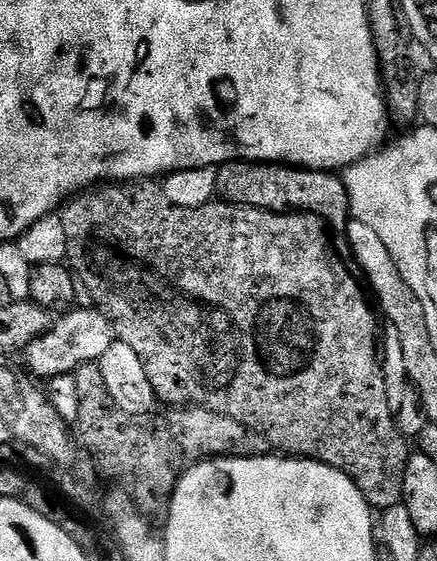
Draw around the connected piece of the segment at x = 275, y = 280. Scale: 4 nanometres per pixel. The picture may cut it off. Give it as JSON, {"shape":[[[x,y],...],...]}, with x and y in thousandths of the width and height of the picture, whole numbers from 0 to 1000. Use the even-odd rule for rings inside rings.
{"shape":[[[346,319],[293,323],[288,326],[245,326],[233,333],[211,333],[192,342],[178,344],[178,348],[151,360],[140,385],[156,428],[156,440],[160,444],[158,465],[167,474],[169,485],[176,488],[178,499],[199,515],[199,529],[206,531],[206,535],[217,535],[211,537],[215,549],[233,554],[249,569],[249,576],[263,585],[265,602],[286,611],[295,611],[295,619],[304,619],[304,626],[314,626],[316,636],[323,638],[325,651],[332,652],[332,668],[341,668],[341,683],[350,683],[350,697],[355,699],[357,709],[362,709],[371,720],[375,715],[382,725],[458,722],[478,733],[497,733],[506,740],[524,740],[524,747],[542,747],[542,754],[561,754],[565,766],[577,772],[595,772],[627,799],[629,793],[638,799],[632,802],[645,804],[650,809],[668,815],[707,822],[730,822],[737,829],[755,832],[764,841],[785,843],[794,848],[794,856],[810,861],[812,870],[826,875],[833,895],[847,900],[851,909],[874,911],[920,895],[927,832],[931,831],[931,822],[941,816],[943,802],[938,799],[931,800],[931,793],[936,793],[934,781],[922,779],[918,768],[904,759],[904,736],[890,725],[890,702],[881,699],[881,668],[876,667],[876,645],[872,642],[872,615],[863,606],[863,595],[870,592],[872,579],[858,574],[860,553],[854,549],[851,538],[847,535],[840,538],[838,533],[831,531],[833,510],[828,506],[822,510],[819,504],[812,503],[815,488],[810,485],[803,488],[801,483],[794,481],[792,469],[767,453],[767,444],[757,439],[760,417],[732,387],[721,387],[714,380],[609,380],[604,373],[568,373],[551,365],[522,365],[519,360],[508,355],[487,357],[469,369],[442,369],[439,373],[405,369],[396,362],[387,362],[387,355],[378,355],[371,335]]]}

